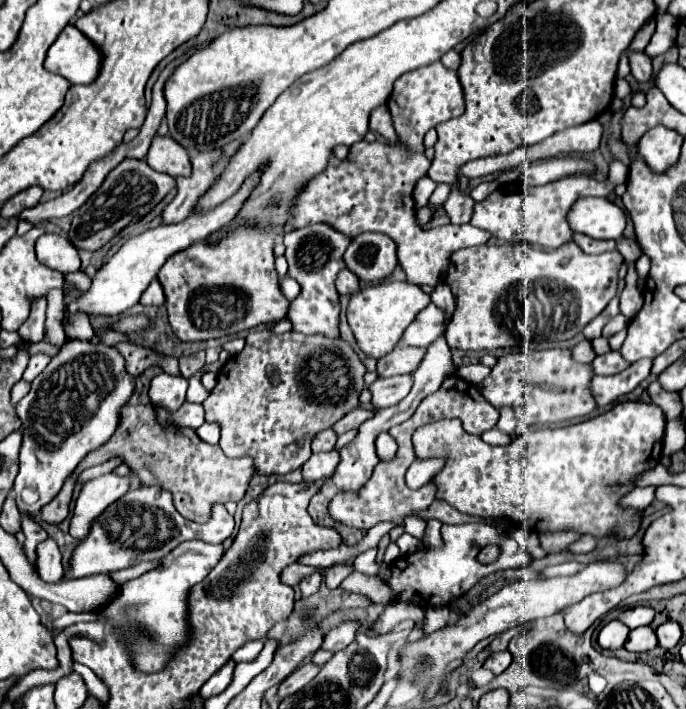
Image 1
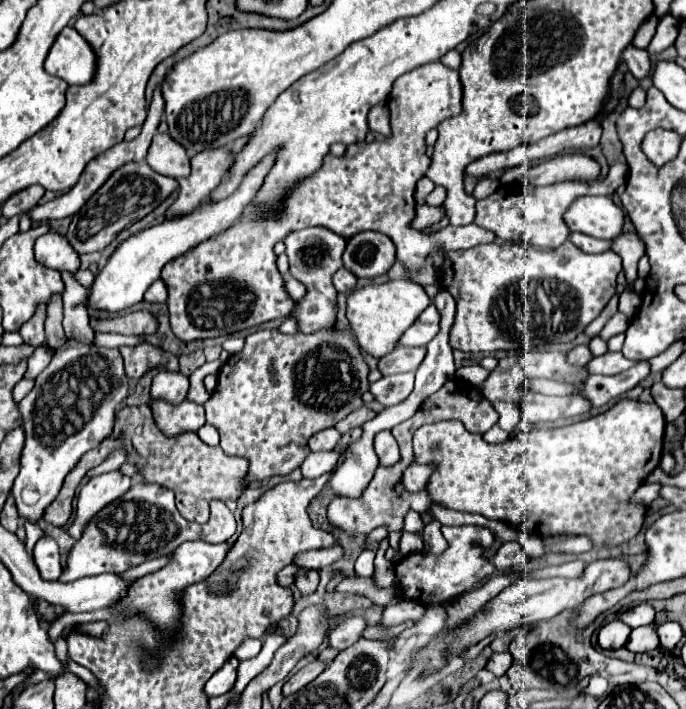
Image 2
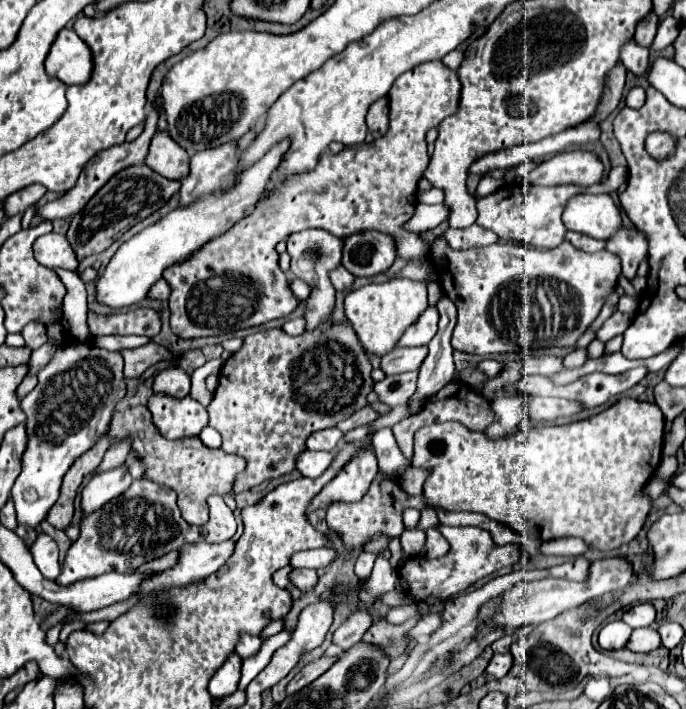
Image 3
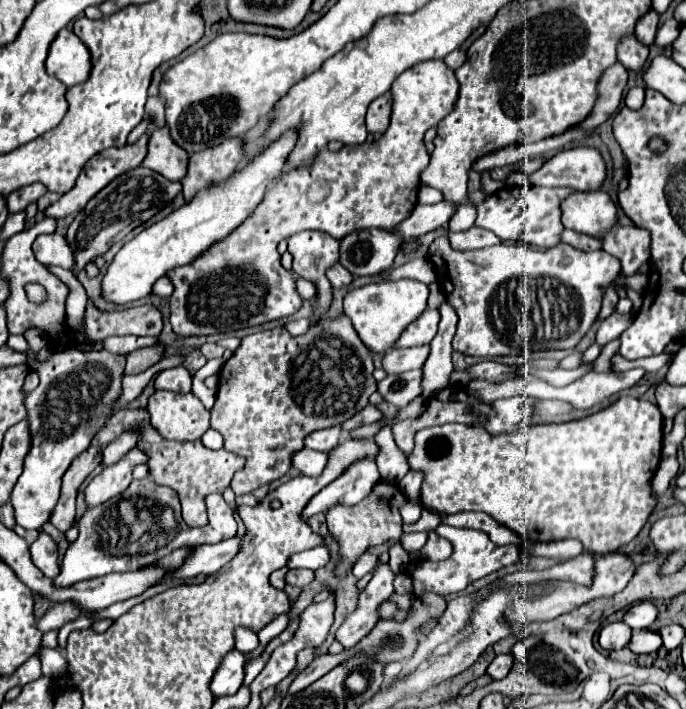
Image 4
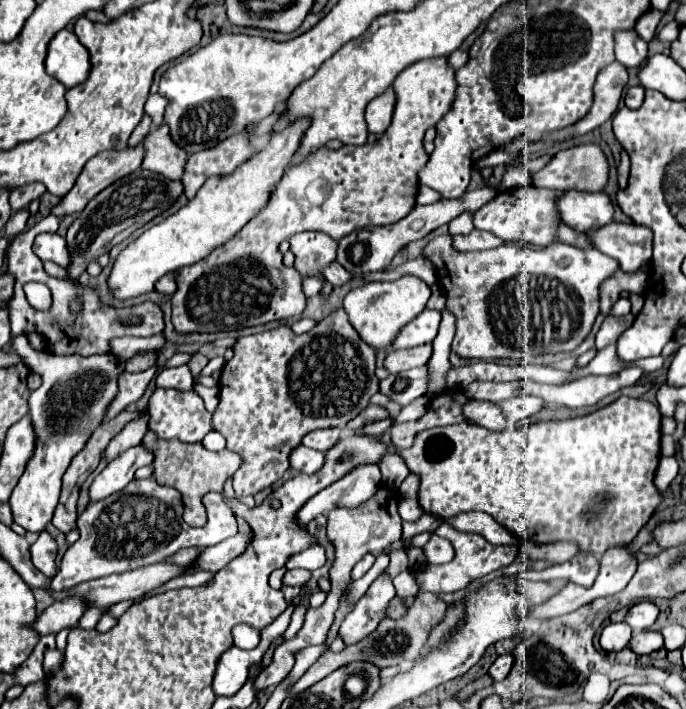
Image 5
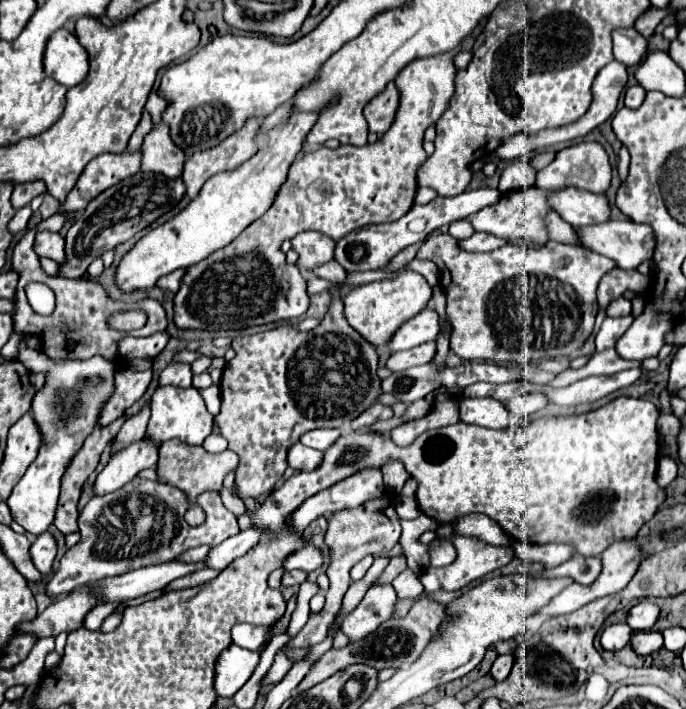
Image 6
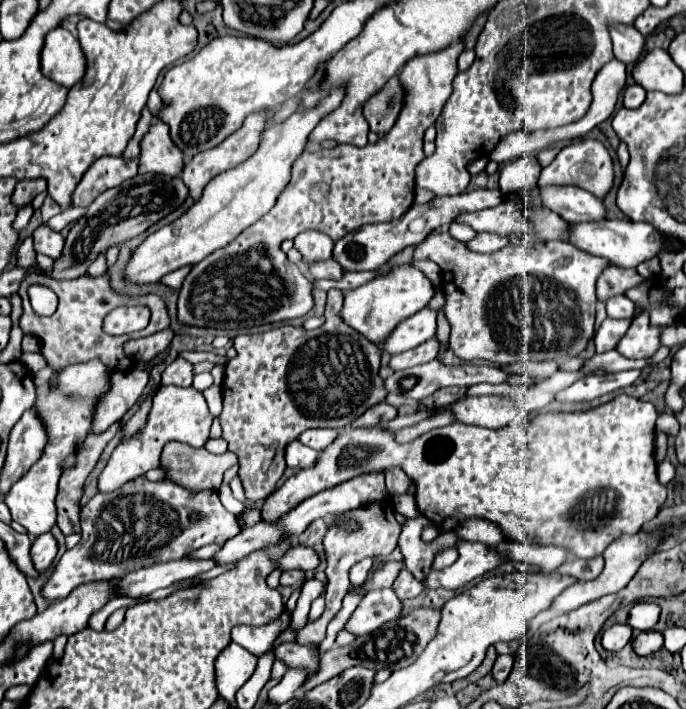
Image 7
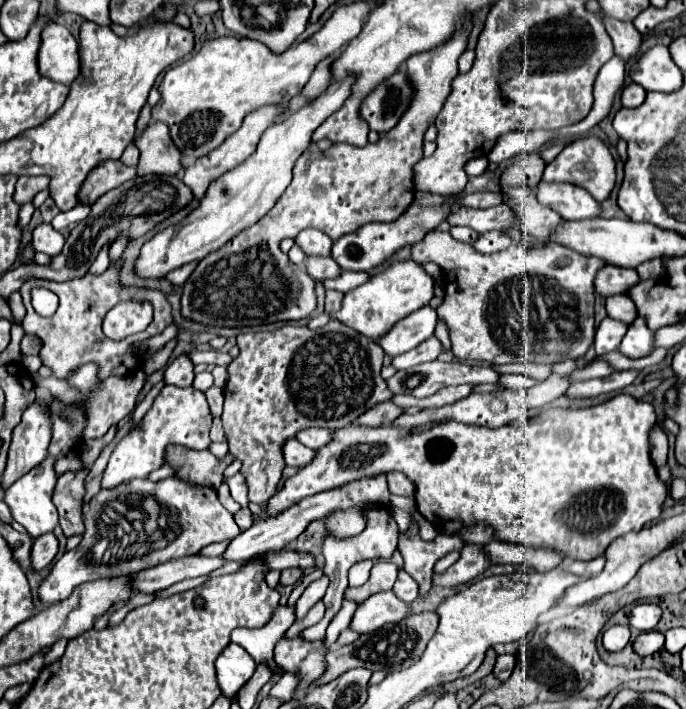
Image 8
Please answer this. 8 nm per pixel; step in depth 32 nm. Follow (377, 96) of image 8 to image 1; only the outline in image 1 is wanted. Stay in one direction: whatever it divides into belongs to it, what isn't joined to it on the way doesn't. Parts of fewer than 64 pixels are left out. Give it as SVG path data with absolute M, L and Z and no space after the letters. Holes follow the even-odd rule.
M384 106L376 108L370 116L370 128L378 134L382 134L388 142L394 142L396 140L396 130L392 126L392 116L388 114L388 110Z

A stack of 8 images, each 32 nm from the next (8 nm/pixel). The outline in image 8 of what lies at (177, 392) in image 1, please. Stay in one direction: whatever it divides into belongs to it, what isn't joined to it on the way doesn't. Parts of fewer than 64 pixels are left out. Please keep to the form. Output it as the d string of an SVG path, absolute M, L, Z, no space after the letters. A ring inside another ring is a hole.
M178 356L172 364L166 366L164 370L164 384L174 384L174 386L192 386L194 364L186 356Z

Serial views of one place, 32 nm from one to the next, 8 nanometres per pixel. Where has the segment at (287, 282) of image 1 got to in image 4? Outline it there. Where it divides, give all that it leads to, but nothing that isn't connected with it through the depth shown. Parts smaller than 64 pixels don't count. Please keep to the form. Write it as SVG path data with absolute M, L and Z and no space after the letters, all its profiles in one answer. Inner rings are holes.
M298 278L296 282L298 282L298 284L296 284L296 292L300 294L300 298L304 298L304 300L310 300L310 298L314 296L314 292L316 292L314 284L312 284L312 282L308 282L308 280L304 282L302 278Z

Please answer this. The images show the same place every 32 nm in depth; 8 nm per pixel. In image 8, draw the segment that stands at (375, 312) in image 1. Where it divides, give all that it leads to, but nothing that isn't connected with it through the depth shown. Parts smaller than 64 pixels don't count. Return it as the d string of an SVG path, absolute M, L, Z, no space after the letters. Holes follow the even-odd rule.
M412 260L408 262L394 262L382 274L372 276L366 284L346 292L342 308L334 314L340 322L348 324L356 332L368 336L370 340L380 340L396 322L410 316L412 312L424 308L430 298L434 296L434 282L432 278Z

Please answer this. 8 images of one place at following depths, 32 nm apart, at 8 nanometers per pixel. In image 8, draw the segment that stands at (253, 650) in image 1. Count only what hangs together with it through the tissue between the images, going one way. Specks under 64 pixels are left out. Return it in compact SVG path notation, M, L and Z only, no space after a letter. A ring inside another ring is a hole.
M280 606L280 612L262 628L236 628L232 630L232 642L240 644L256 662L272 658L276 642L294 624L294 608Z

